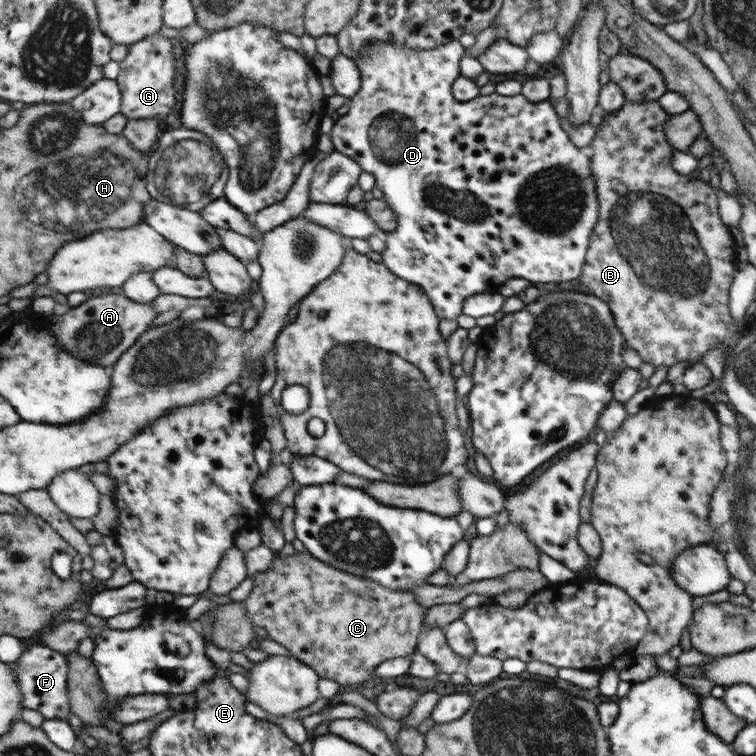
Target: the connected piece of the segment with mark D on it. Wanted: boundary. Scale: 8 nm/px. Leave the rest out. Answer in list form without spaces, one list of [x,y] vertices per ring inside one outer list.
[[[374,40],[365,48],[362,58],[354,58],[361,70],[360,91],[350,98],[349,110],[334,122],[331,141],[334,150],[353,158],[364,172],[375,176],[376,188],[382,190],[383,200],[394,211],[398,228],[388,232],[384,237],[385,249],[381,252],[382,263],[400,278],[418,285],[439,311],[440,318],[456,320],[462,312],[462,304],[469,296],[480,292],[498,294],[500,286],[508,278],[525,278],[531,283],[559,284],[576,280],[583,274],[586,265],[590,236],[598,218],[598,197],[595,191],[595,180],[591,171],[591,157],[588,151],[578,148],[568,134],[560,128],[558,114],[554,112],[550,100],[532,103],[522,94],[501,96],[496,93],[488,96],[479,95],[467,102],[453,98],[452,84],[460,76],[460,60],[464,48],[460,41],[454,40],[435,49],[420,50],[407,46],[396,46],[391,41]]]

